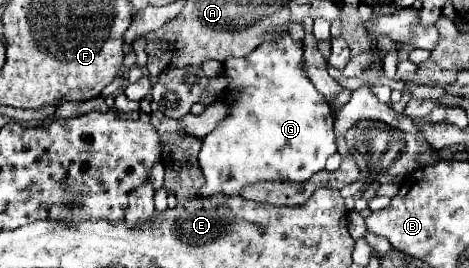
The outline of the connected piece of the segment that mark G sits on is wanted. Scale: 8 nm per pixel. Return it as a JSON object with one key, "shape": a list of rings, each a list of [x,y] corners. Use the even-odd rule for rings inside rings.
{"shape":[[[282,33],[276,41],[264,41],[248,57],[226,59],[222,65],[222,75],[228,79],[224,103],[228,105],[230,115],[226,115],[224,121],[202,139],[198,161],[206,183],[200,189],[200,195],[236,195],[244,185],[264,179],[308,181],[314,173],[322,171],[326,159],[336,153],[336,137],[332,131],[334,115],[326,97],[306,77],[302,41],[294,41],[288,33]]]}

